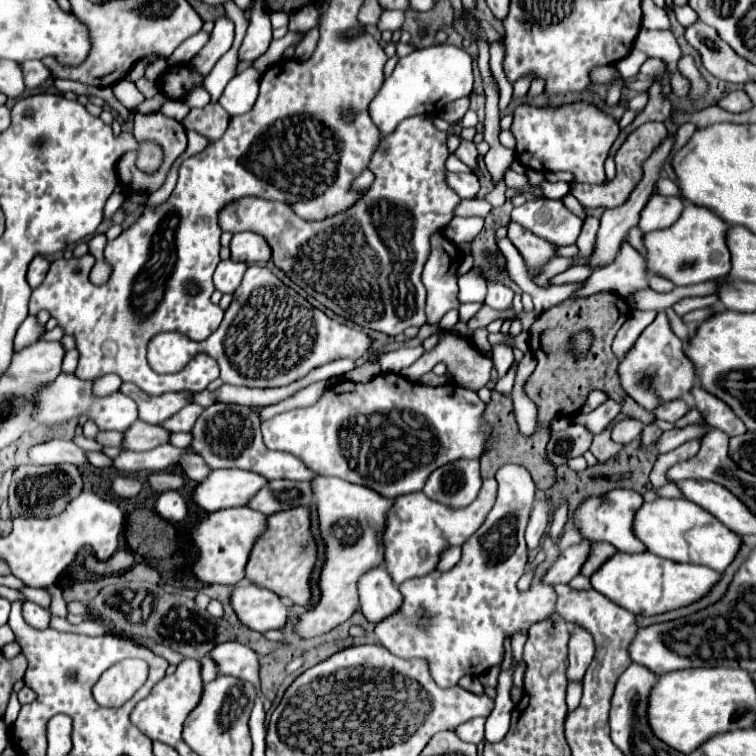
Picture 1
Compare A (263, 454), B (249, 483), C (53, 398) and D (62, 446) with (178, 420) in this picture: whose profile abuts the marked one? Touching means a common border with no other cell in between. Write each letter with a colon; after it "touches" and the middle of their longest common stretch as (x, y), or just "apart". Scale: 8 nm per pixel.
A: touches (195, 420)
B: apart
C: apart
D: apart

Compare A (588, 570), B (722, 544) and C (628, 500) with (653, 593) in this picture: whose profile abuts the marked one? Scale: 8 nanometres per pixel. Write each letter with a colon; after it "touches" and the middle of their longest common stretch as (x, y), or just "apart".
A: touches (602, 564)
B: touches (684, 562)
C: touches (632, 553)

